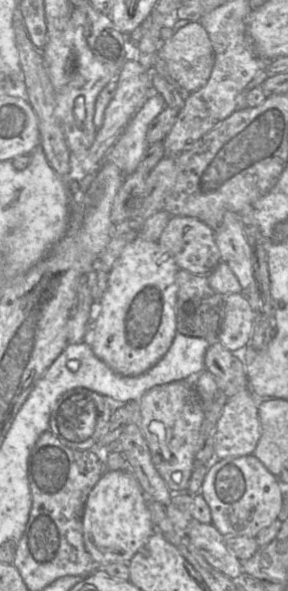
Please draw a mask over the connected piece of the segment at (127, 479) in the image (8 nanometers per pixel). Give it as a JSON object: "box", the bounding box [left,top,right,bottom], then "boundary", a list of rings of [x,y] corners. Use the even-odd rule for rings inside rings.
{"box":[82,471,154,566],"boundary":[[[105,471],[89,493],[82,518],[83,541],[97,566],[129,563],[154,533],[146,494],[131,472]]]}

